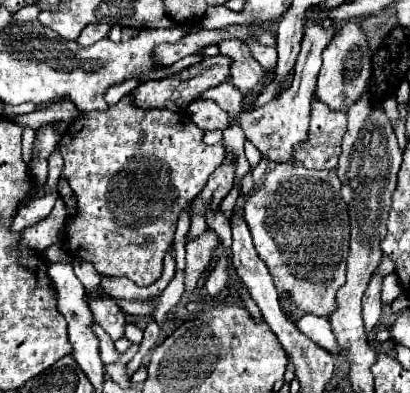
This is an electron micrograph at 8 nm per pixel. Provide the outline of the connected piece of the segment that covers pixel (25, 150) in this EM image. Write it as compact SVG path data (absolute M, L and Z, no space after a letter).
M26 127L22 136L22 157L24 162L28 165L32 160L32 148L35 139L35 130L30 127Z

